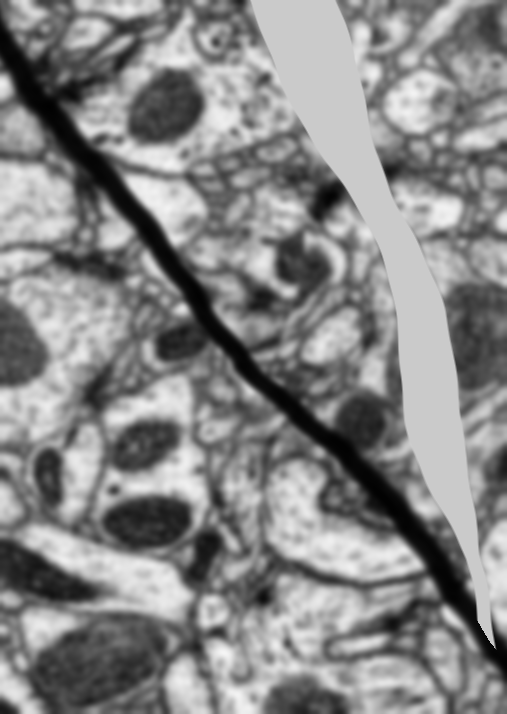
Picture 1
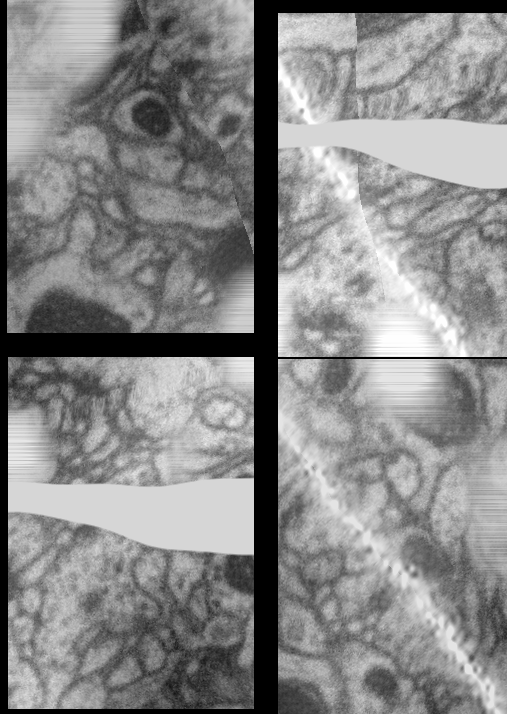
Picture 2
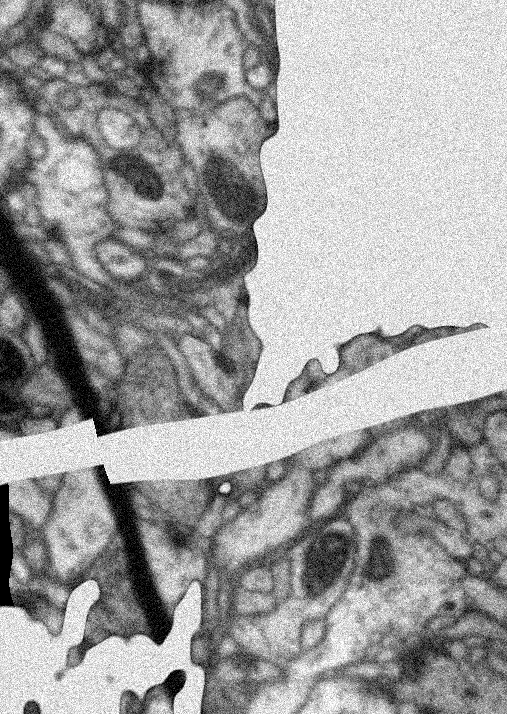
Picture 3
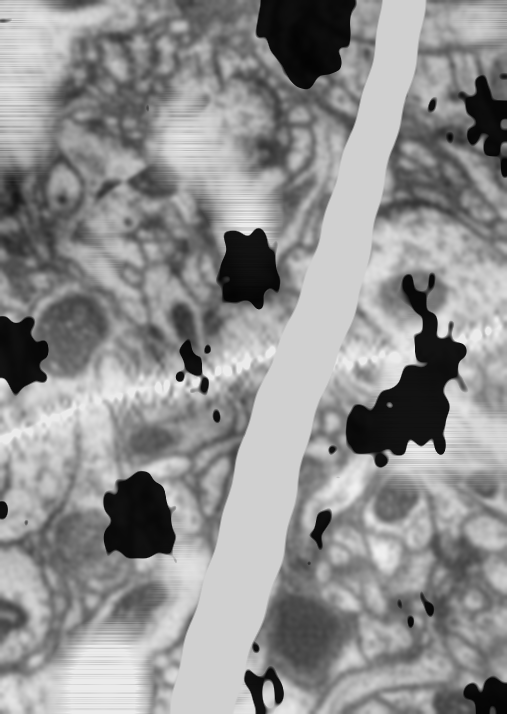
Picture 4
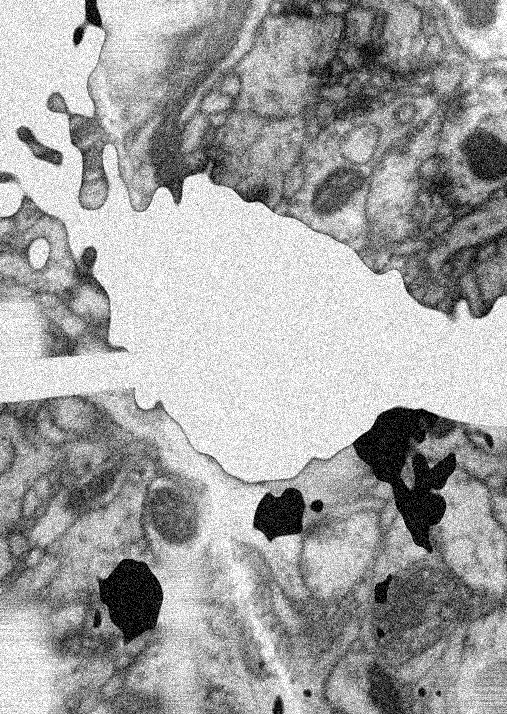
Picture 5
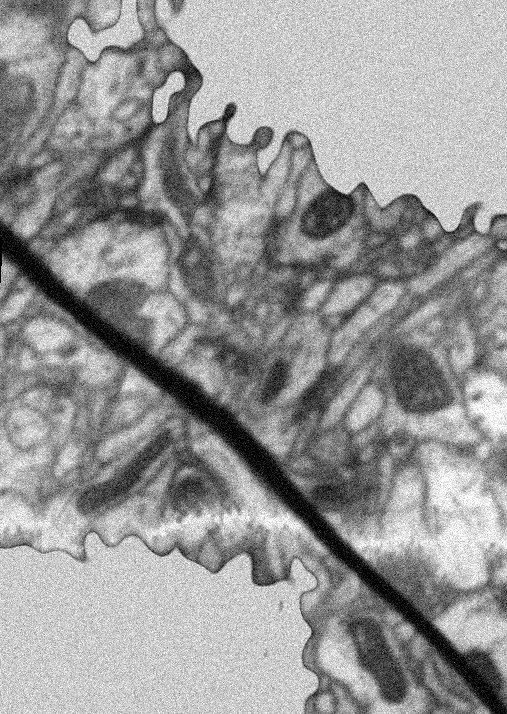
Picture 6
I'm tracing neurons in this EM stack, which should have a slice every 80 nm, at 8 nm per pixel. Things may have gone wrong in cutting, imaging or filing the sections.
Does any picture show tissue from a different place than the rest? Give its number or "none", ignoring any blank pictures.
1

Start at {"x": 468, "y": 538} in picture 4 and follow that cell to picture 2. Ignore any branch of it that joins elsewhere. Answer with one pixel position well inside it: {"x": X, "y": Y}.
{"x": 90, "y": 141}

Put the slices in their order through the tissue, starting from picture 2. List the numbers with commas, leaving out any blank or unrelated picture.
2, 4, 6, 5, 3

